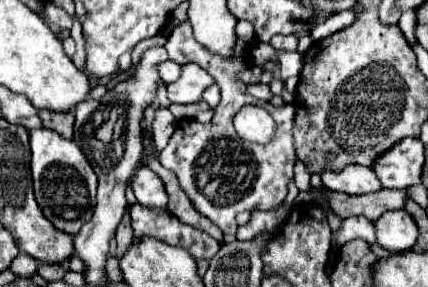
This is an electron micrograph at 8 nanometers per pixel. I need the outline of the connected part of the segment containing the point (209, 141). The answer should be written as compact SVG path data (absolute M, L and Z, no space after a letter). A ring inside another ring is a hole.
M186 20L178 24L172 34L166 40L166 50L170 54L170 60L178 64L194 62L202 66L208 74L212 74L222 88L222 102L214 112L212 124L200 124L192 118L182 118L176 122L176 130L168 142L168 146L160 152L158 160L164 168L174 172L178 176L180 188L188 194L194 208L212 220L224 234L236 234L236 214L244 210L272 210L278 204L284 202L288 190L286 184L294 176L294 117L296 106L284 104L280 107L273 106L254 98L248 92L248 86L238 78L240 72L250 68L250 50L254 42L244 42L242 38L236 40L234 54L232 56L220 56L210 50L206 50L200 42L194 38L192 24ZM244 104L258 104L266 108L274 120L276 120L276 142L270 142L266 146L262 144L250 144L244 140L238 140L238 134L234 132L232 118Z

